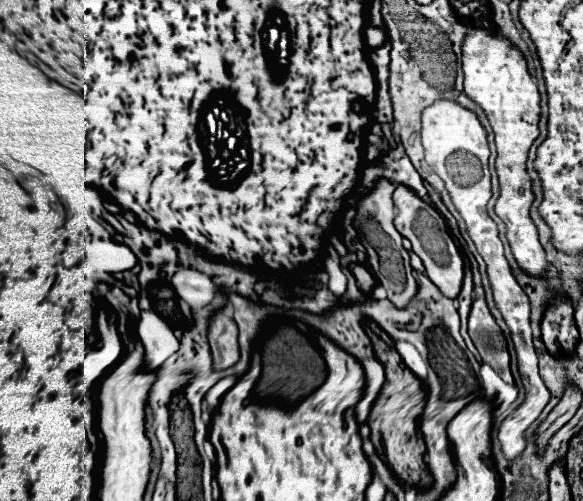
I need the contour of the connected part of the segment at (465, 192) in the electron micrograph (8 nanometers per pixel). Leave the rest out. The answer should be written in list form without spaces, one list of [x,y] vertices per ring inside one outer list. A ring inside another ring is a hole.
[[[439,100],[439,102],[435,102],[435,104],[431,104],[429,108],[423,110],[421,138],[423,138],[427,164],[445,182],[447,192],[451,194],[451,200],[453,200],[455,208],[459,210],[461,218],[467,224],[467,232],[469,232],[471,240],[475,242],[477,252],[487,262],[487,274],[489,274],[489,282],[491,282],[491,288],[493,288],[495,306],[499,308],[499,312],[503,314],[503,318],[505,318],[505,322],[511,330],[513,346],[515,346],[517,360],[519,360],[519,374],[521,374],[521,382],[525,386],[525,402],[511,416],[507,416],[503,420],[503,424],[499,428],[499,444],[501,444],[501,450],[503,450],[505,458],[513,460],[525,450],[523,432],[541,414],[541,410],[547,406],[549,390],[545,388],[545,384],[539,376],[539,370],[537,370],[537,354],[535,354],[535,348],[533,348],[533,334],[531,334],[531,320],[529,320],[529,316],[531,316],[529,296],[523,292],[523,288],[513,278],[511,266],[509,266],[509,262],[503,254],[503,242],[499,240],[497,226],[487,216],[487,210],[485,210],[487,200],[491,198],[487,134],[485,134],[481,122],[477,120],[477,116],[473,112],[465,110],[457,102]]]

